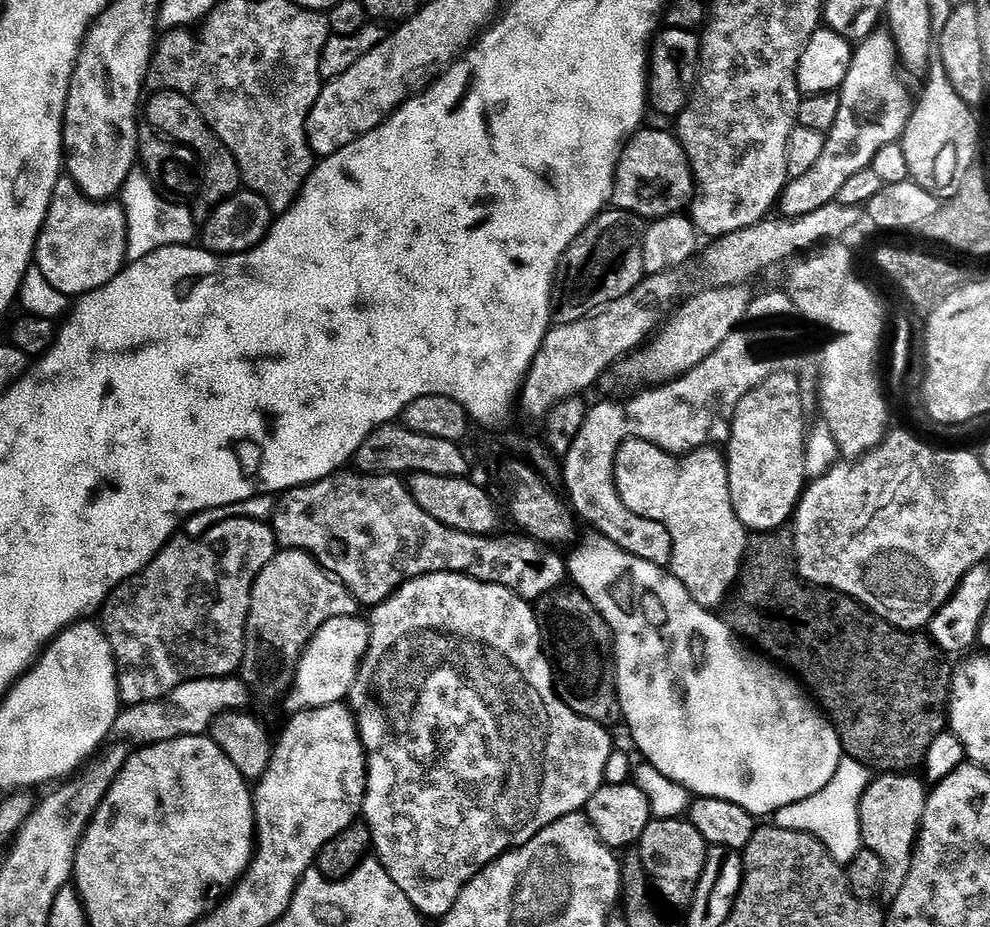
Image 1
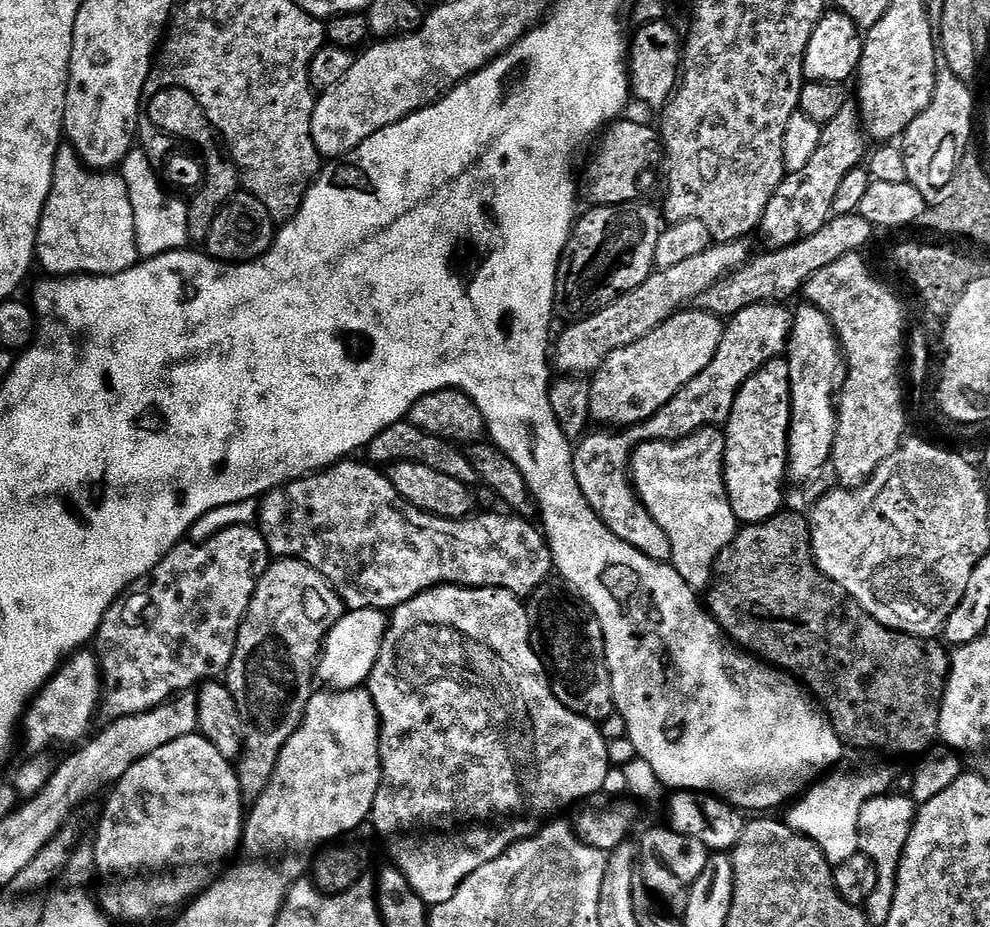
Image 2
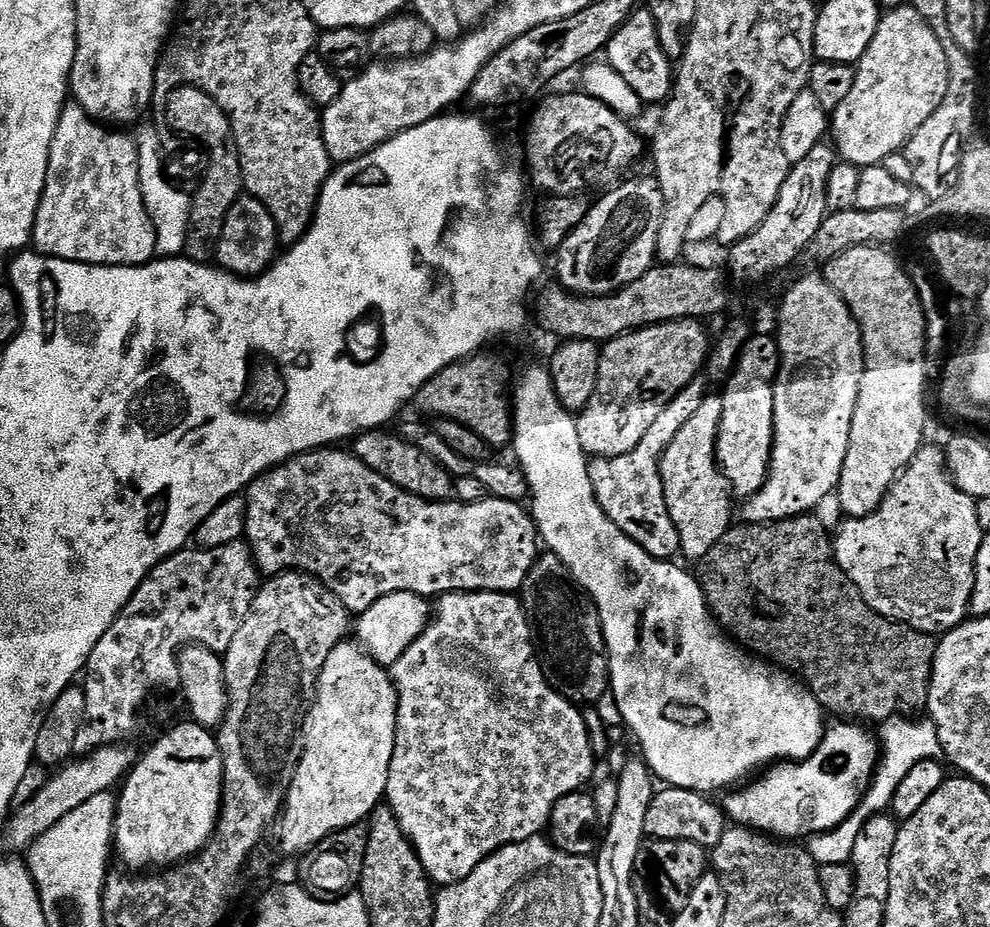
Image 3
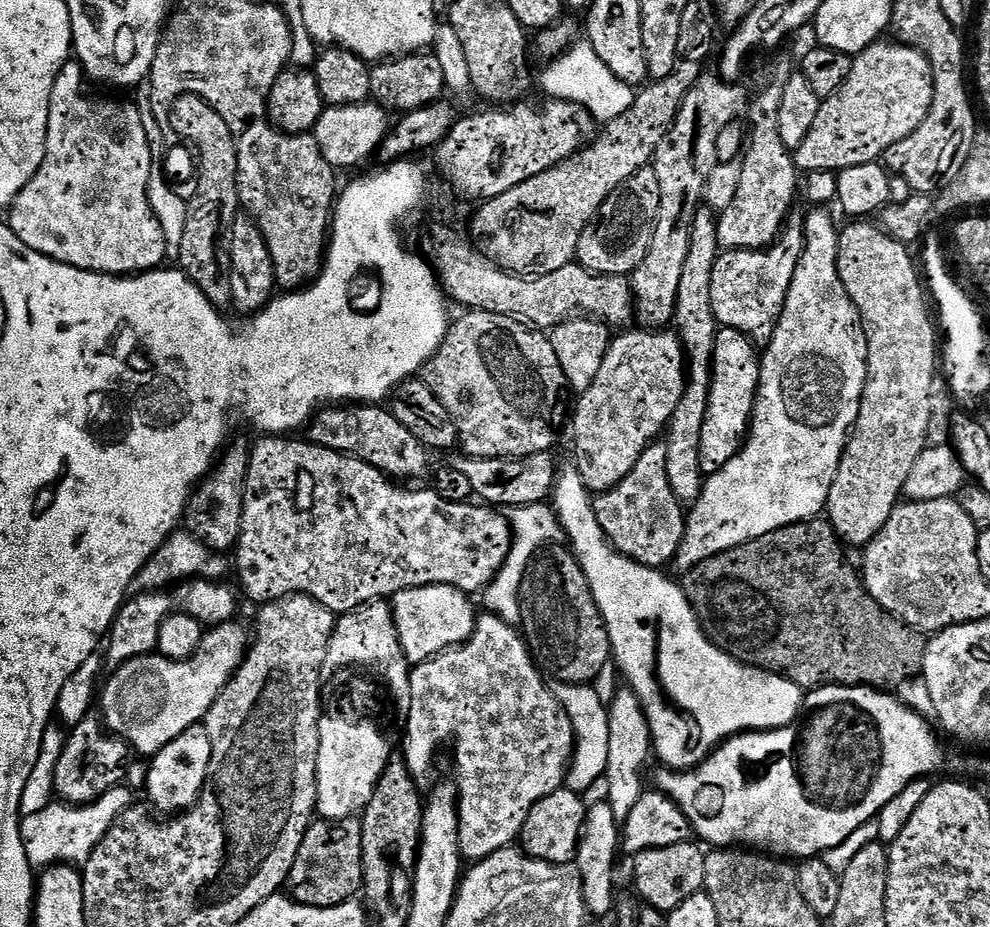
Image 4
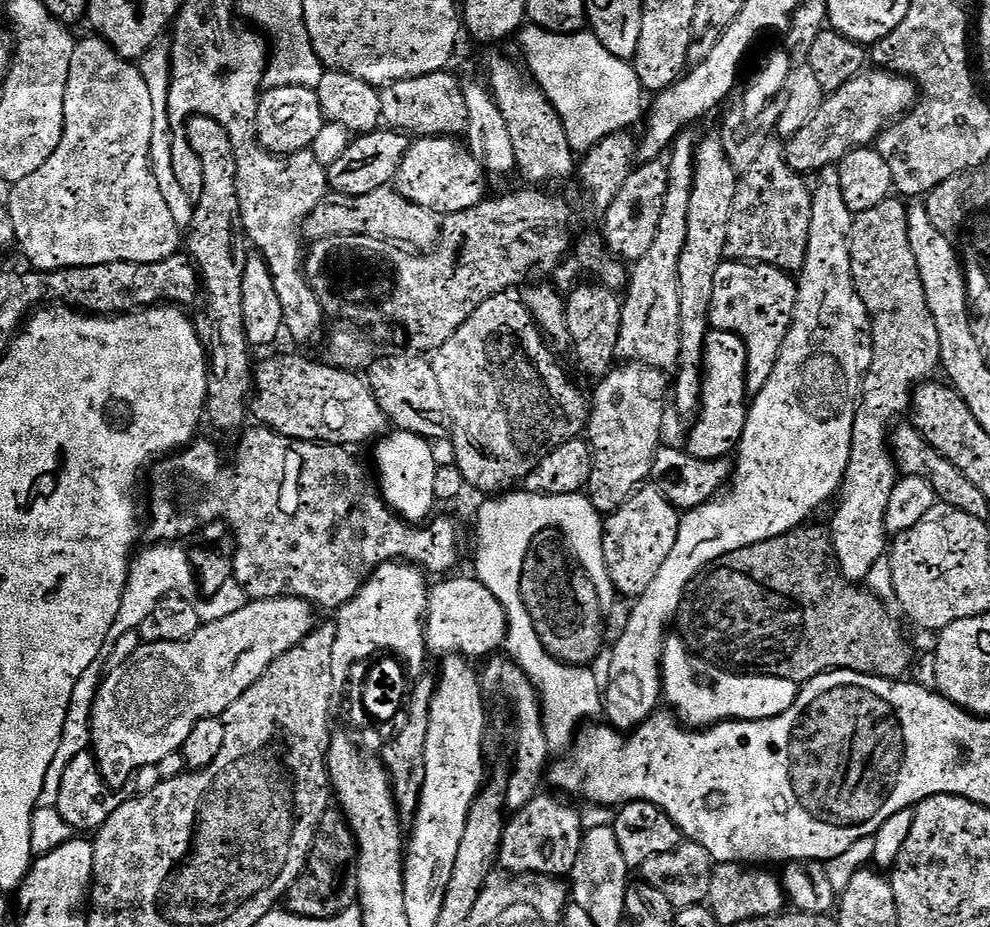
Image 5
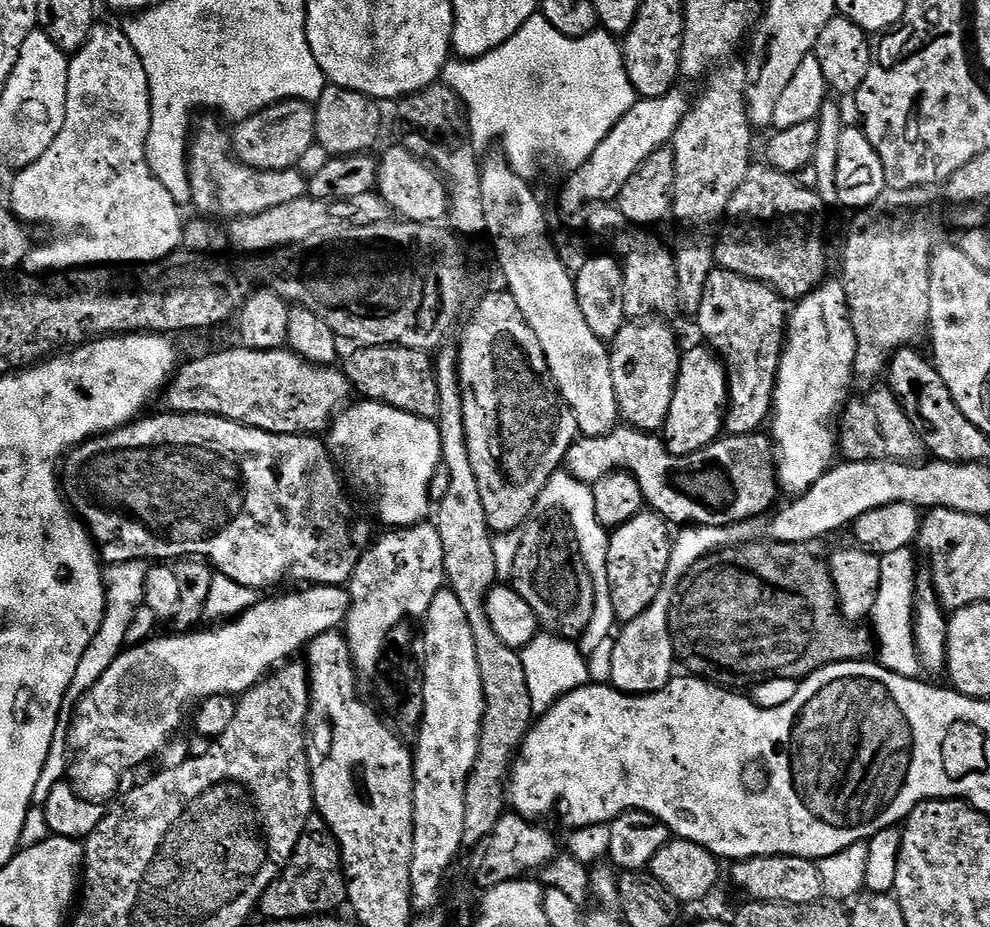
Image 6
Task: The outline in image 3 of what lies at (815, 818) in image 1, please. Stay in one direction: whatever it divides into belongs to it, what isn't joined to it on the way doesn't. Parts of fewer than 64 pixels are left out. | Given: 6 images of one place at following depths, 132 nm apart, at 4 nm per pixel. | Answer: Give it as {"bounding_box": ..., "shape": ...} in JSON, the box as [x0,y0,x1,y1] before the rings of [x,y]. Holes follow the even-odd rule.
{"bounding_box":[807,715,943,865],"shape":[[[894,715],[881,721],[878,732],[880,759],[876,774],[869,785],[869,790],[861,800],[859,807],[838,827],[829,832],[817,833],[809,839],[807,850],[816,860],[817,865],[836,865],[847,863],[851,857],[858,834],[867,819],[883,813],[893,800],[898,786],[920,761],[939,759],[943,755],[941,740],[938,738],[936,724],[928,718],[911,720],[909,717]],[[924,719],[924,720],[920,720]],[[920,720],[920,721],[919,721]]]}

